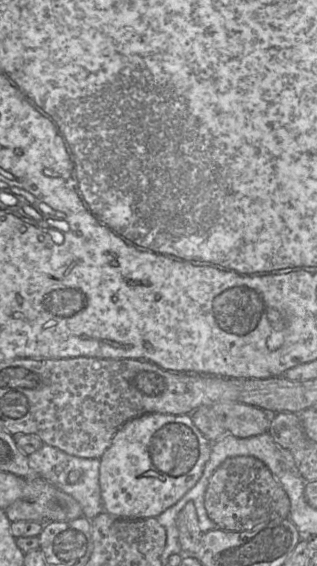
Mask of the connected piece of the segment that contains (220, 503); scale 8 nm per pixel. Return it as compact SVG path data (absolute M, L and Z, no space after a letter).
M253 456L226 459L209 479L204 496L208 517L225 531L248 531L275 519L286 519L290 514L290 500L270 469Z

